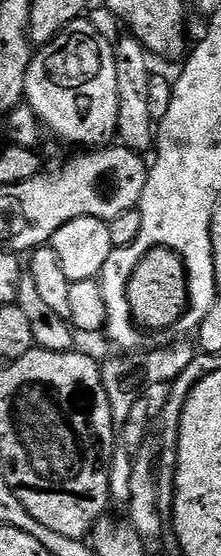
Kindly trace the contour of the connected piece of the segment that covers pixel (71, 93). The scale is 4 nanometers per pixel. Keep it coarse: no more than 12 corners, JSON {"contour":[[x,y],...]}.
{"contour":[[73,20],[32,55],[26,103],[67,144],[116,135],[112,41]]}

